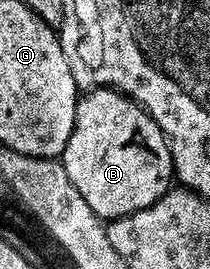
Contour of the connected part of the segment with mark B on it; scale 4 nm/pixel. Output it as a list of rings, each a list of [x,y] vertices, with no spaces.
[[[115,88],[87,91],[77,101],[74,128],[62,155],[70,184],[101,220],[150,208],[174,182],[168,138],[143,106]]]

